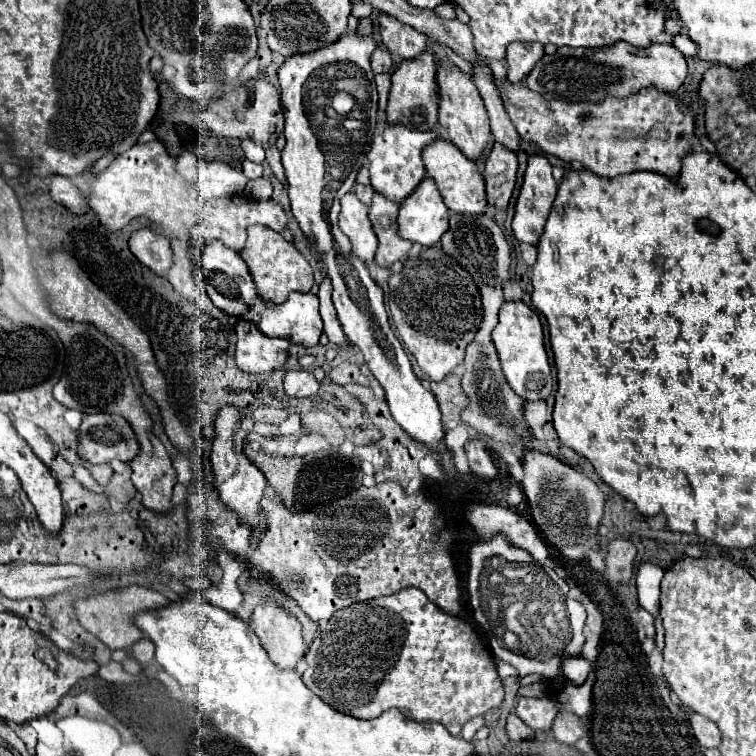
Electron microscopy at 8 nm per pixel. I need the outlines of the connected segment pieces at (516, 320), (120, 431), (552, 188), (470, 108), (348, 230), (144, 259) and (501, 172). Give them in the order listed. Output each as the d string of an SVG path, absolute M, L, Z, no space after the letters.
M522 301L504 303L500 309L500 321L492 331L492 341L496 345L502 371L506 381L524 401L544 401L552 393L552 373L548 365L548 355L544 349L542 323L534 309L530 309Z
M86 415L80 425L78 453L90 463L110 463L114 459L130 463L140 453L138 445L130 423L120 415Z
M530 155L528 157L528 167L526 167L526 173L524 173L524 185L520 189L520 195L516 199L516 213L514 213L514 221L512 221L512 231L514 231L514 237L518 241L526 241L526 243L532 243L536 245L540 235L542 235L542 229L544 229L544 223L550 215L550 209L552 209L552 201L556 197L556 181L552 177L552 165L550 161L544 157L544 155Z
M440 59L438 67L438 85L440 85L440 113L438 123L446 137L470 159L476 161L484 153L484 145L488 145L492 133L490 133L490 121L484 107L484 101L472 81L470 75L462 73L452 61Z
M346 193L344 199L340 199L340 205L340 231L350 239L352 255L356 255L362 263L370 265L374 261L378 239L368 219L368 207L358 201L354 193Z
M140 229L130 237L130 249L136 259L152 269L156 275L164 277L172 267L172 247L168 237L154 233L152 229Z
M494 143L490 157L484 163L482 177L486 181L486 199L490 209L506 209L510 195L516 183L516 153L504 147L502 143Z

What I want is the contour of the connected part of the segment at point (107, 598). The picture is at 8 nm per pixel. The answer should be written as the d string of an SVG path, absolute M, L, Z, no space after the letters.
M132 585L126 589L106 591L100 595L92 595L88 599L80 599L74 603L74 609L76 609L74 613L86 631L90 631L94 637L98 637L102 643L106 643L114 651L114 649L130 649L136 641L140 641L144 637L144 633L134 625L134 617L138 613L158 611L170 603L172 601L168 597L164 597L162 593L158 593L154 589Z

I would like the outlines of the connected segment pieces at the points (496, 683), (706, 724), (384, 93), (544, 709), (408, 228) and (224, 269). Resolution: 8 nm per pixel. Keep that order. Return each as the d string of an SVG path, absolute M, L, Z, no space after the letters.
M416 587L336 611L318 629L304 659L308 663L302 675L304 683L330 707L358 719L374 719L386 709L400 709L408 719L436 721L452 735L460 735L466 721L498 707L504 699L496 663L490 659L490 650L479 634L463 619L446 615Z
M694 713L694 715L690 715L690 727L692 727L692 733L696 735L700 747L704 747L704 749L720 747L718 745L720 743L720 729L710 719Z
M376 75L376 87L378 87L378 109L384 113L386 111L386 103L388 103L388 91L390 91L390 75Z
M548 697L544 699L518 699L516 705L516 715L534 731L542 731L542 733L550 733L552 731L552 723L554 723L554 715L558 711L552 707L552 701Z
M424 177L398 207L398 235L412 243L432 247L448 231L448 207L434 181Z
M224 243L204 247L204 257L198 259L198 269L200 269L200 273L196 273L198 283L206 287L208 297L218 309L234 317L242 315L244 319L250 319L266 335L288 337L292 343L302 343L302 345L318 343L318 337L322 335L322 317L320 317L318 297L314 293L292 293L288 295L284 305L262 303L262 299L256 295L256 287L248 273L246 263L240 259L236 251L224 247Z

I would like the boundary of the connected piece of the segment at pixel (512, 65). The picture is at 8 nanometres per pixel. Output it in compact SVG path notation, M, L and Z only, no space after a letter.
M512 43L506 51L506 69L508 69L508 81L518 83L522 81L536 61L544 57L544 45L542 43Z

